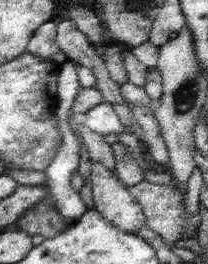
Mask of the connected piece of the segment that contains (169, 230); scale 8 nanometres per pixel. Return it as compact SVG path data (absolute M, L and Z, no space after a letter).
M144 180L129 188L132 195L143 206L147 215L147 225L155 230L160 237L169 243L183 238L183 207L182 192L178 189Z

